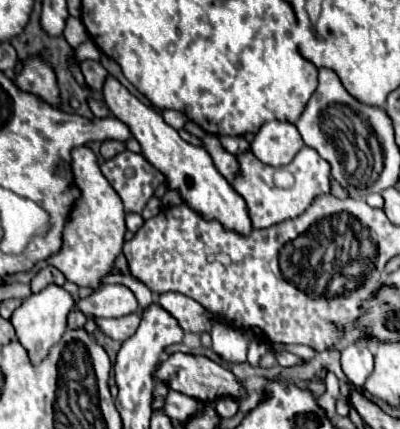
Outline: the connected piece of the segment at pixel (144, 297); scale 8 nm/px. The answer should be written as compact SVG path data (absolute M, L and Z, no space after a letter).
M110 274L102 278L102 284L124 284L135 295L138 307L141 311L149 307L154 302L154 294L141 281L131 275Z

